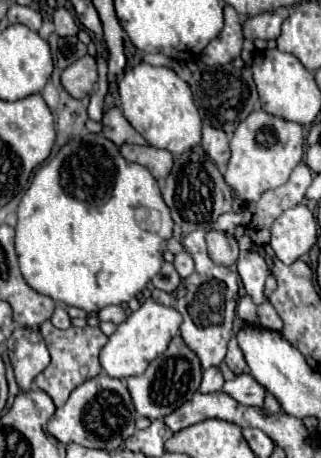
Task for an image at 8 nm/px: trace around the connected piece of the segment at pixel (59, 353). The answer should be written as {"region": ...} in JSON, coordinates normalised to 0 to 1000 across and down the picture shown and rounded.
{"region":[[[156,701],[131,705],[125,710],[125,723],[131,723],[131,736],[143,745],[143,758],[156,766],[156,797],[106,828],[106,836],[143,854],[168,884],[187,889],[206,880],[212,862],[224,858],[231,845],[243,845],[249,836],[262,836],[268,828],[287,828],[312,814],[312,788],[305,788],[305,775],[312,775],[312,762],[330,753],[336,736],[312,723],[312,714],[212,714],[199,723],[174,718]]]}

